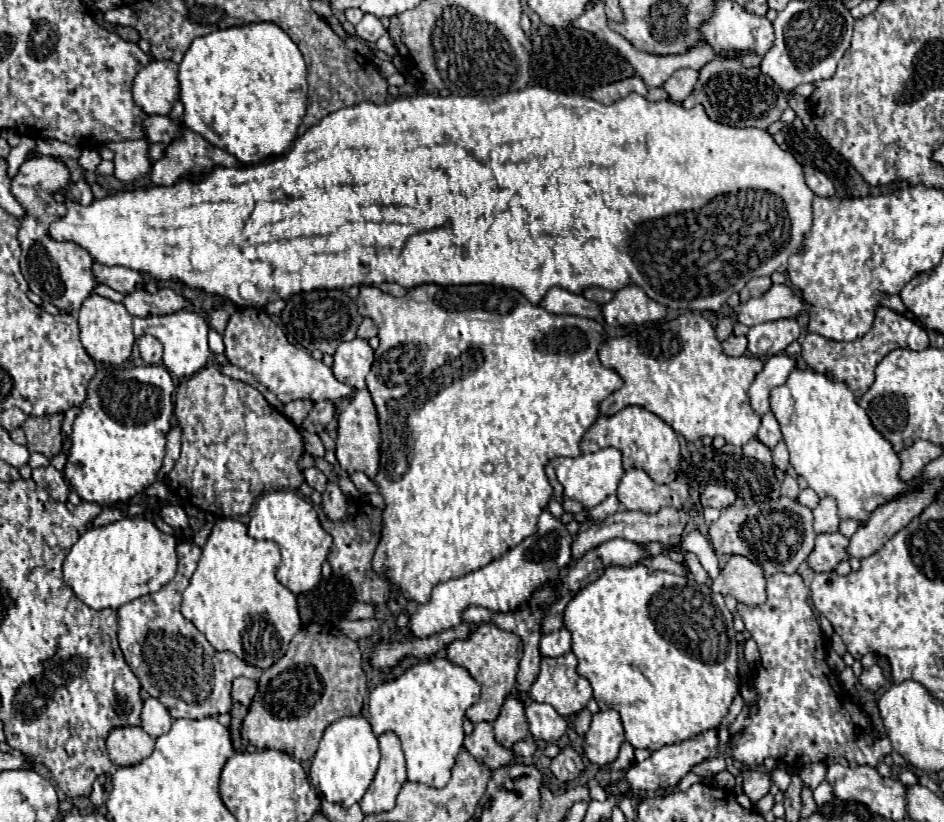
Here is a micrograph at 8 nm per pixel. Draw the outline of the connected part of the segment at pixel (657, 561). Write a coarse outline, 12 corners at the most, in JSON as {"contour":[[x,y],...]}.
{"contour":[[666,554],[642,562],[648,568],[686,576],[688,568]]}

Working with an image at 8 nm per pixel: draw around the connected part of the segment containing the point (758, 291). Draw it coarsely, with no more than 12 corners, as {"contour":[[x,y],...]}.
{"contour":[[768,276],[752,278],[742,290],[740,300],[762,296],[770,288]]}

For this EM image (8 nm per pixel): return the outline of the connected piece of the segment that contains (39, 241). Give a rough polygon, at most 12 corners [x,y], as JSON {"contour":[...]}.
{"contour":[[50,156],[20,166],[12,194],[22,276],[44,302],[74,314],[94,294],[94,260],[48,240],[64,216],[52,200],[70,172]]}

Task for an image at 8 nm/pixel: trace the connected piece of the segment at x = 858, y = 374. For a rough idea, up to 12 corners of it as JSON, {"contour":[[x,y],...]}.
{"contour":[[878,308],[854,342],[808,334],[802,358],[860,398],[896,348],[928,348],[918,322]]}

